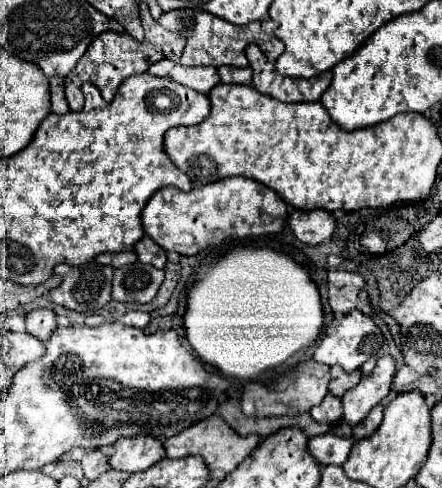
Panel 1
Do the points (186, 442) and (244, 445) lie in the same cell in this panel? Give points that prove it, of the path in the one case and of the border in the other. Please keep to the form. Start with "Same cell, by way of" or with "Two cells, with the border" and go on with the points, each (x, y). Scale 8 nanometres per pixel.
Same cell, by way of (198, 441)

